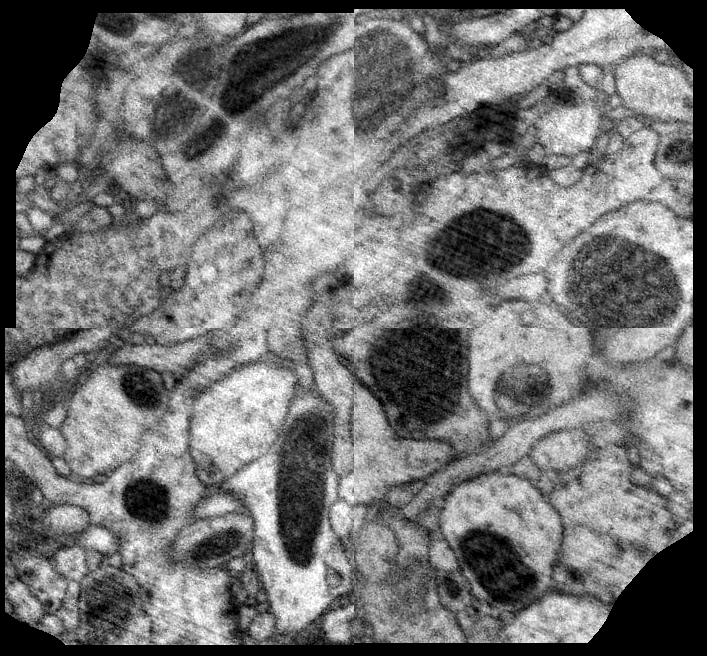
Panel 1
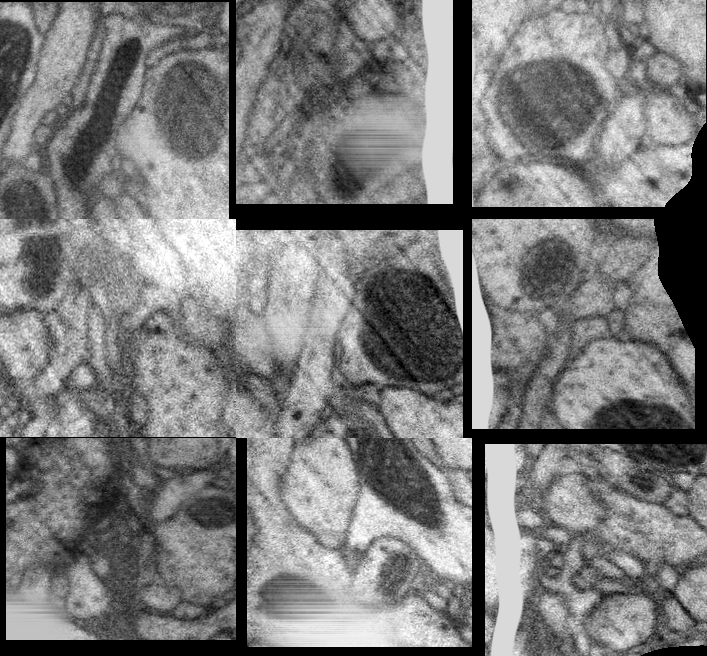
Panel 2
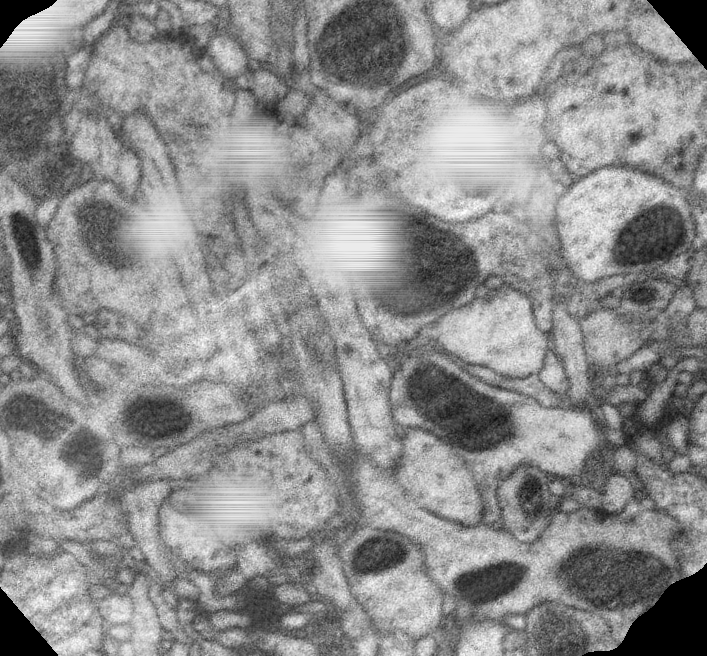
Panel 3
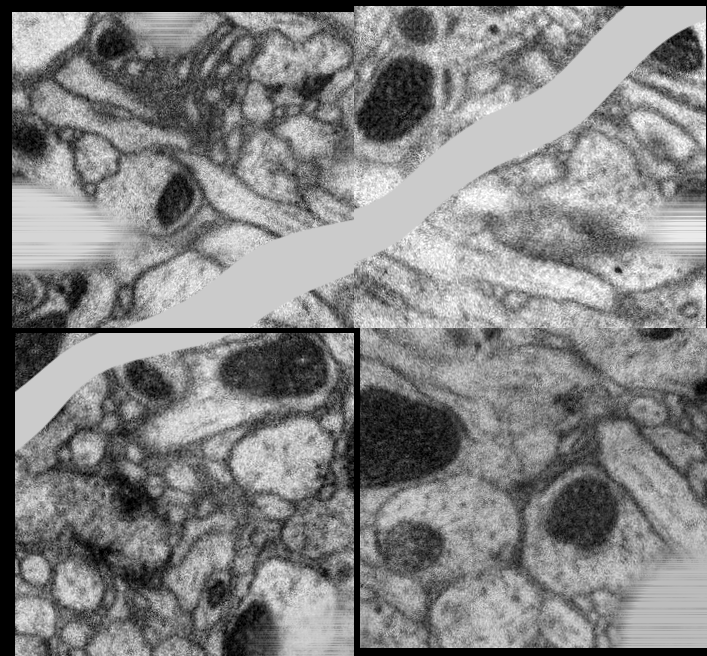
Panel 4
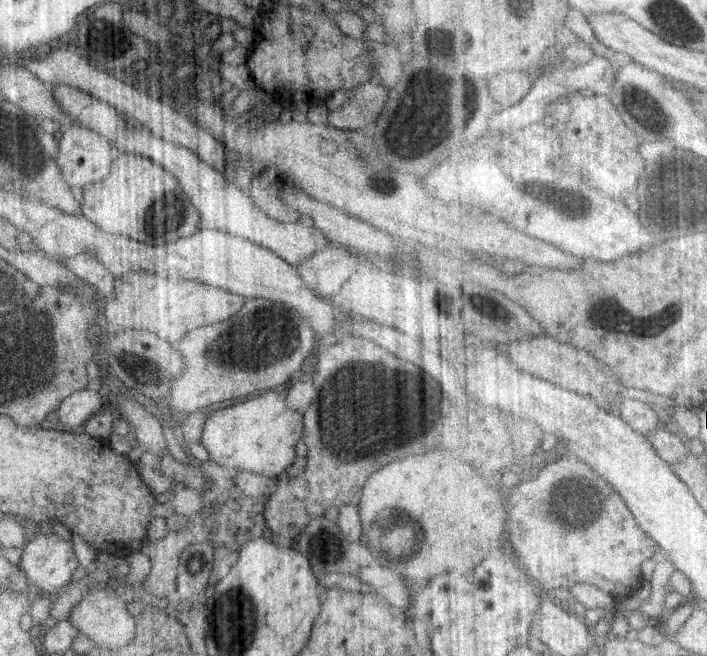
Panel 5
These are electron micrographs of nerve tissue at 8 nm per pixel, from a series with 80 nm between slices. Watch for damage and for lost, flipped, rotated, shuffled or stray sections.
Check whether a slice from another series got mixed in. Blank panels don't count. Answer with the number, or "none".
none

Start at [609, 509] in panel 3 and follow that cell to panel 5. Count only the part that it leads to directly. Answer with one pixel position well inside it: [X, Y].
[81, 405]

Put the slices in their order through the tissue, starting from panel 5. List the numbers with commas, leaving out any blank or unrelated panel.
5, 4, 3, 2, 1

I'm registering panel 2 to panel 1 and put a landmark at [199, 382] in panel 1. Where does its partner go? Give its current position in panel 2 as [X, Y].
[263, 473]

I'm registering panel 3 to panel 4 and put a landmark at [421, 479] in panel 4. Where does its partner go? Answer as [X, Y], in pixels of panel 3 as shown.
[419, 214]

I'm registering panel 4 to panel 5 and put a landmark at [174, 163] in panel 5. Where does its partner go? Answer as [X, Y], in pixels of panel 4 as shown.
[182, 157]

